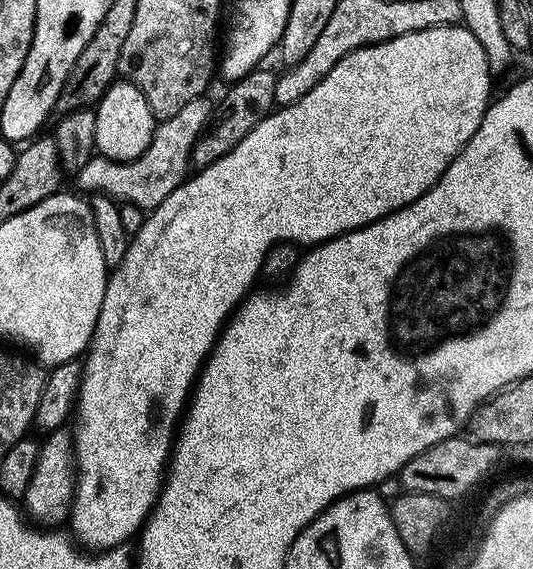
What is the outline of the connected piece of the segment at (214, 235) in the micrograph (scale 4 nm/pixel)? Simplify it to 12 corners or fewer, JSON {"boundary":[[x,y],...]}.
{"boundary":[[463,24],[362,46],[148,211],[83,358],[71,527],[125,546],[278,244],[441,178]]}

